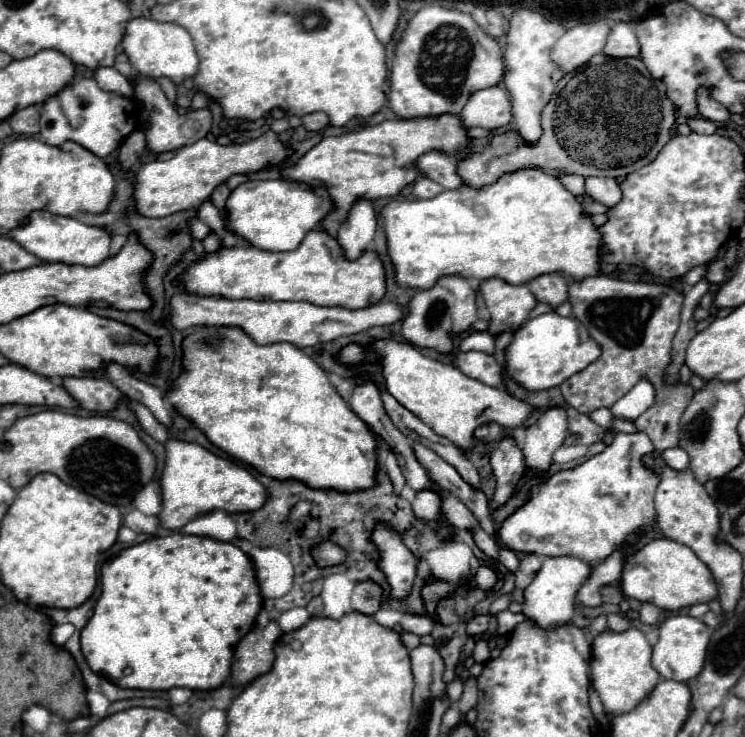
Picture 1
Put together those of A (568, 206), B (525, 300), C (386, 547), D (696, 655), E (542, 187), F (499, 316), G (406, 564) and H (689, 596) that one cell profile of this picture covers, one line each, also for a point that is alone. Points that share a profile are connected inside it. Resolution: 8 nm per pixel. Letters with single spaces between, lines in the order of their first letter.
A E
B F
C G
D
H

